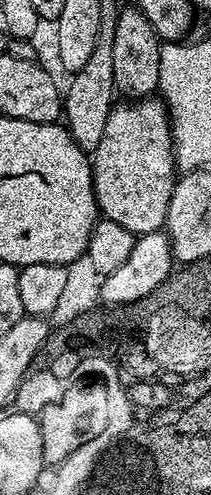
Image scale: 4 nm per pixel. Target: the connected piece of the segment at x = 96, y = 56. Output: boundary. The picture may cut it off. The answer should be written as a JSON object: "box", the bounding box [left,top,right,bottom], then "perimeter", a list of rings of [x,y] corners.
{"box":[63,28,115,152],"perimeter":[[[98,28],[97,45],[94,46],[88,62],[72,75],[70,90],[63,96],[63,116],[72,138],[86,152],[94,151],[104,136],[105,124],[115,105],[115,83],[113,82],[113,41],[114,29]]]}

